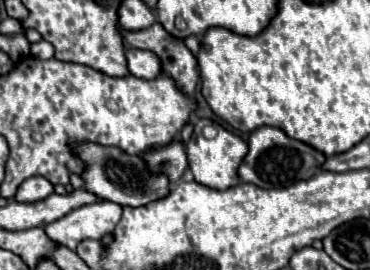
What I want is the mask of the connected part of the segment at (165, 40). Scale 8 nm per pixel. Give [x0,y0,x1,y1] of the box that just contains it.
[122,22,200,96]

